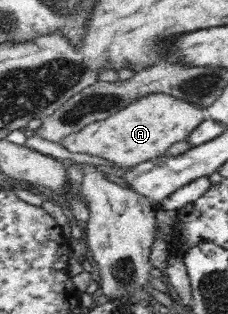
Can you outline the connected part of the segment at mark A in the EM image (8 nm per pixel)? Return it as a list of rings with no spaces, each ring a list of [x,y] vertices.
[[[153,92],[139,96],[125,107],[105,119],[95,121],[71,133],[63,139],[63,145],[75,153],[91,153],[115,161],[119,165],[133,167],[141,162],[159,157],[172,145],[184,141],[186,137],[207,119],[206,108],[193,102],[173,97],[165,92]]]

